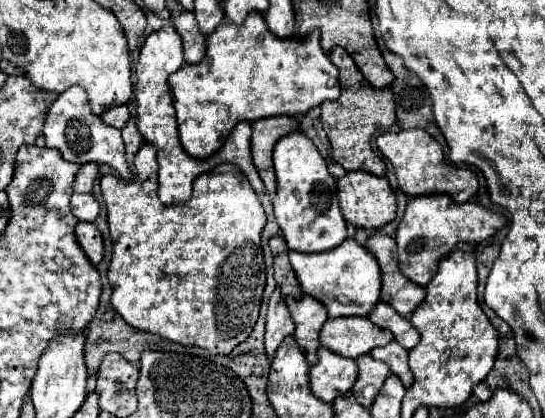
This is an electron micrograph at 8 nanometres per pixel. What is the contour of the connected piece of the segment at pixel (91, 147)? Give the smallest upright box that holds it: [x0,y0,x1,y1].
[44,86,132,180]

